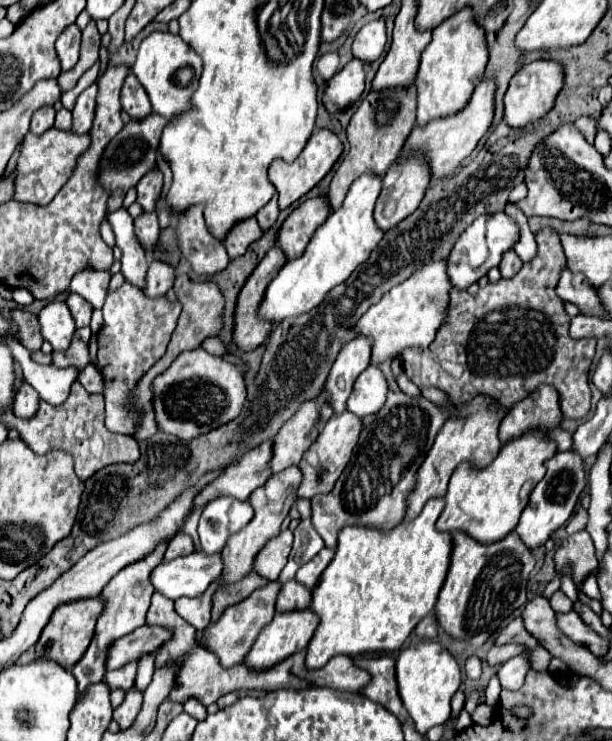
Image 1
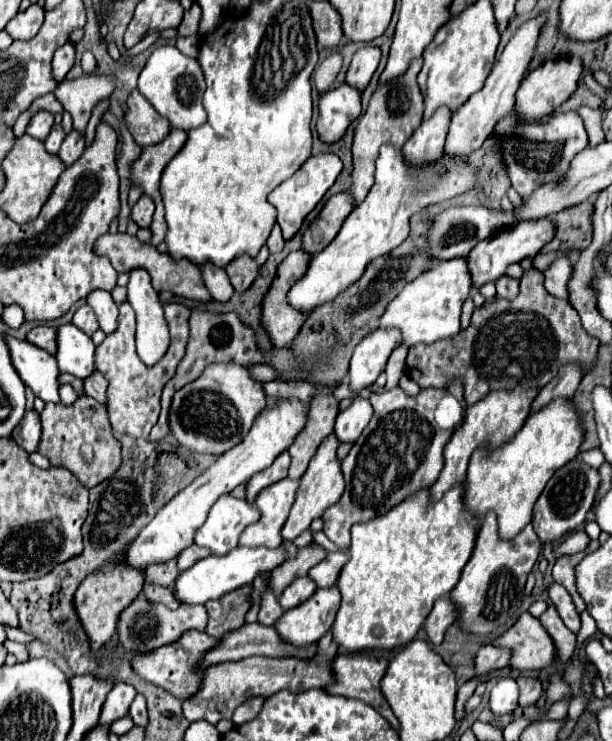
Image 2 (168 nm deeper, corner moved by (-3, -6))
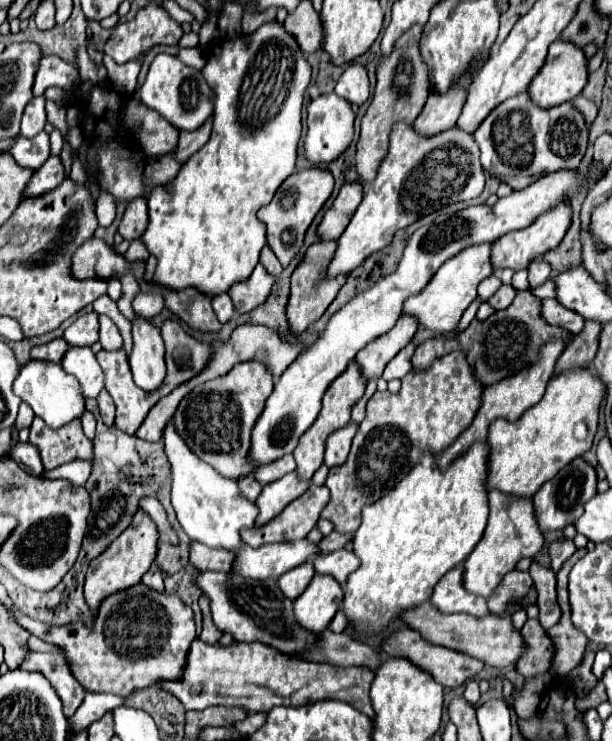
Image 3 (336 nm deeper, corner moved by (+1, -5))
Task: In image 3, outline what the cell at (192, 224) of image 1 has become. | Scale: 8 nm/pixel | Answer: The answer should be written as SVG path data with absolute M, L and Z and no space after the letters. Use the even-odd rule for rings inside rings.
M219 295L217 299L213 299L213 311L219 319L221 325L225 325L227 321L231 321L231 317L235 315L235 309L233 309L233 301L229 299L229 295Z

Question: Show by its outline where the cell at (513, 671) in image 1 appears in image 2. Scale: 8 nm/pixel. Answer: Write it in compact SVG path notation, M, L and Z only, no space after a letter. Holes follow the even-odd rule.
M511 676L499 678L495 688L491 690L491 702L489 702L495 718L511 714L517 708L517 700L519 700L517 682Z

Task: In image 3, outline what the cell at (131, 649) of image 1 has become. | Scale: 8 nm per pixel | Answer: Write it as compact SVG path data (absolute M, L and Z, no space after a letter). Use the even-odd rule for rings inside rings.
M195 639L189 649L189 663L185 667L183 679L175 683L159 683L159 687L165 687L169 693L173 693L187 711L205 709L211 705L225 705L241 707L249 713L267 713L277 705L299 707L329 697L345 701L357 711L373 717L373 711L369 711L371 681L373 671L369 671L367 667L337 669L329 663L289 659L261 643L231 643L229 647L221 647L219 643L207 645L201 639Z

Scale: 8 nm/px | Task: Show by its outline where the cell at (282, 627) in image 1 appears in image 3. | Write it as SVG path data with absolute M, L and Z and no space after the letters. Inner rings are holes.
M317 573L305 593L295 599L297 621L313 633L325 631L333 615L339 611L341 595L343 589L331 575Z

